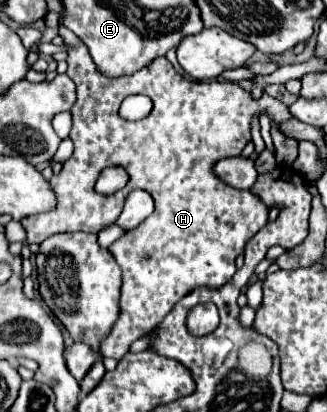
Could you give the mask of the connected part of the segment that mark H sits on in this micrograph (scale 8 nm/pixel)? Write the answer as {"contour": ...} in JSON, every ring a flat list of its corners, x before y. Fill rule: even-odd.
{"contour":[[62,25,60,35,64,43,72,45,66,59,68,63,66,73,76,83,76,103,70,109,72,115,70,139,74,141,74,153,62,165,60,173,50,179,52,189,58,195,56,209,44,215,26,217,20,223,28,233,28,243,40,245,44,239,56,233,68,233,68,231,100,233,104,227,116,223,128,193,134,189,144,189,154,197,156,203,154,213,146,221,142,221,136,229,126,231,124,237,120,237,109,247,116,263,122,269,122,295,120,295,120,315,112,325,112,331,100,341,100,355,122,359,128,353,128,347,136,339,140,339,144,331,154,329,156,323,160,323,172,311,172,307,192,289,198,287,218,289,224,283,228,283,228,279,232,279,232,275,236,273,236,257,244,251,248,239,268,223,270,209,252,191,236,189,216,179,216,175,212,173,212,165,222,157,240,155,240,151,252,141,250,123,254,117,266,113,272,125,278,131,282,131,280,125,284,121,290,121,292,115,288,115,288,105,284,105,282,101,266,93,258,101,252,101,248,91,244,91,240,85,230,81,216,81,216,79,188,81,184,75,174,71,174,67,166,57,154,59,148,67,136,71,136,75,108,79,98,73,92,57,88,55,86,45,70,29],[134,93,152,97,154,109,142,121,124,121,118,115,118,107,124,97],[110,165,124,167,130,175,130,181,124,189,120,189,114,195,100,195,94,191,94,183,100,171]]}

